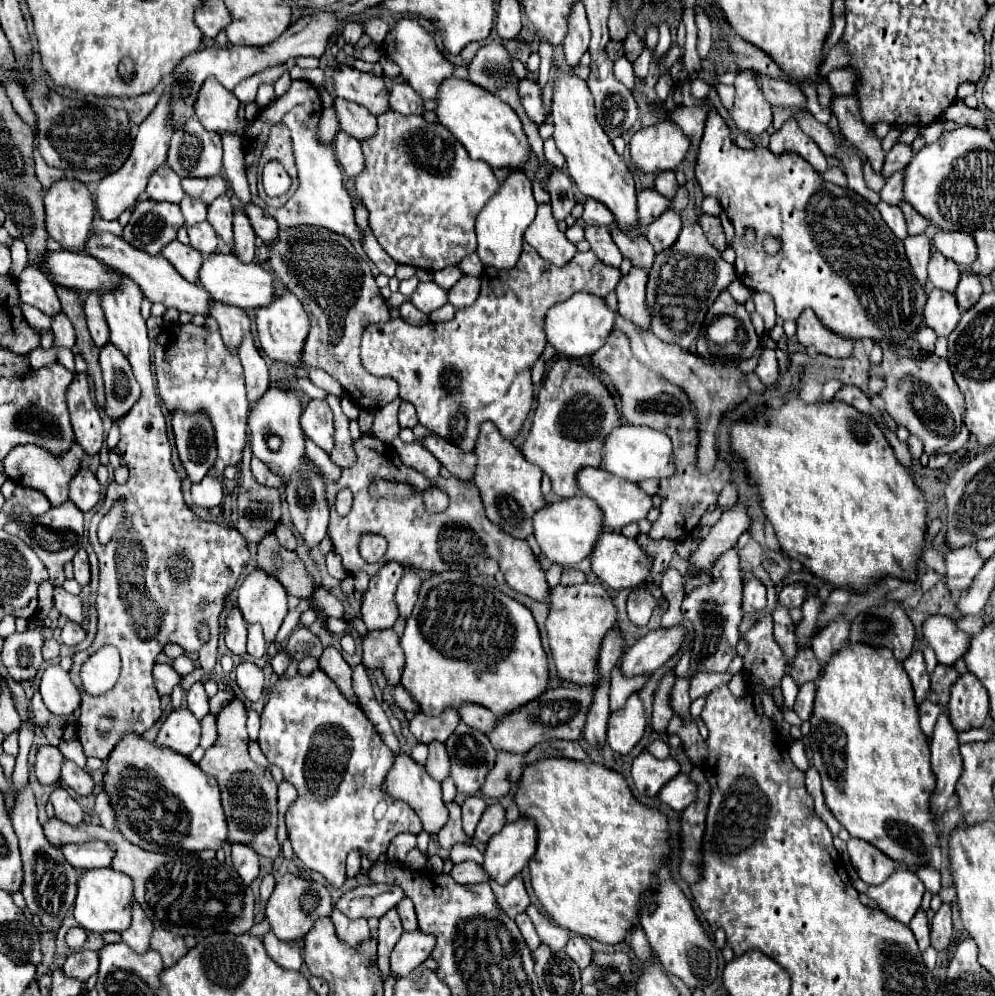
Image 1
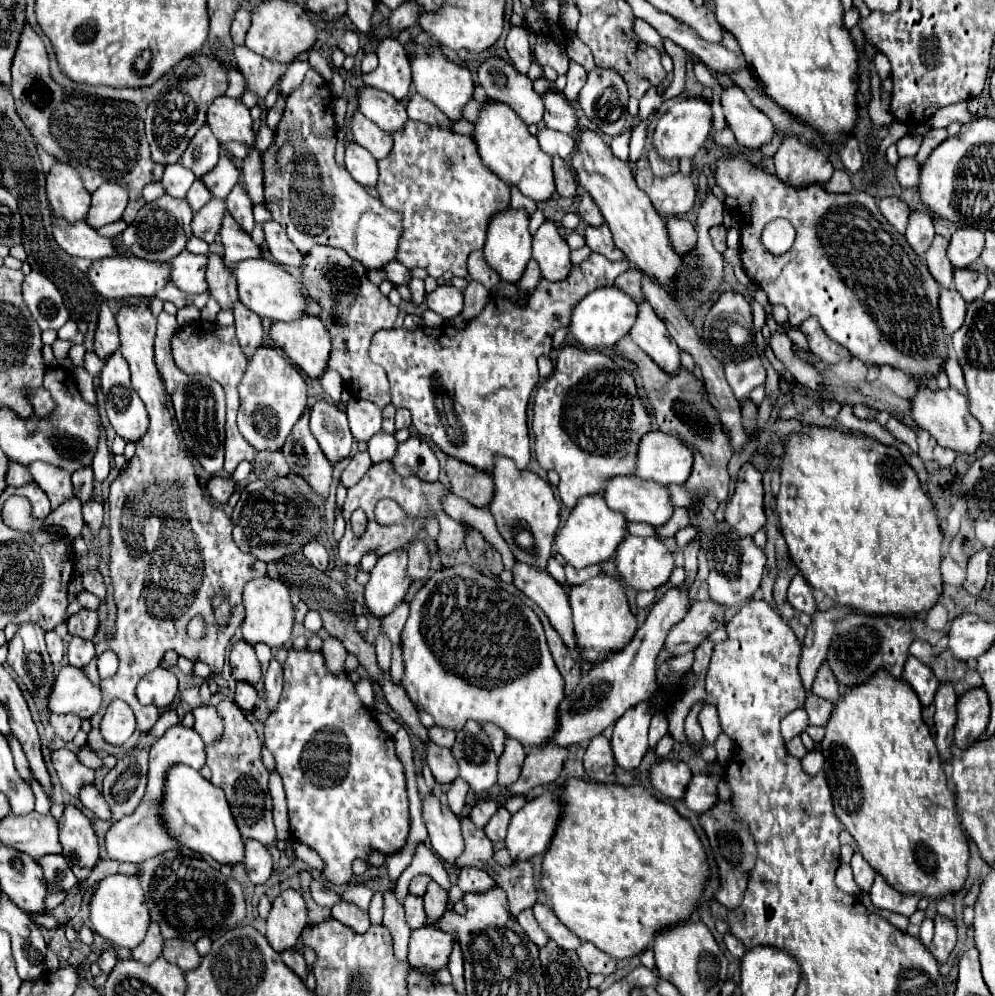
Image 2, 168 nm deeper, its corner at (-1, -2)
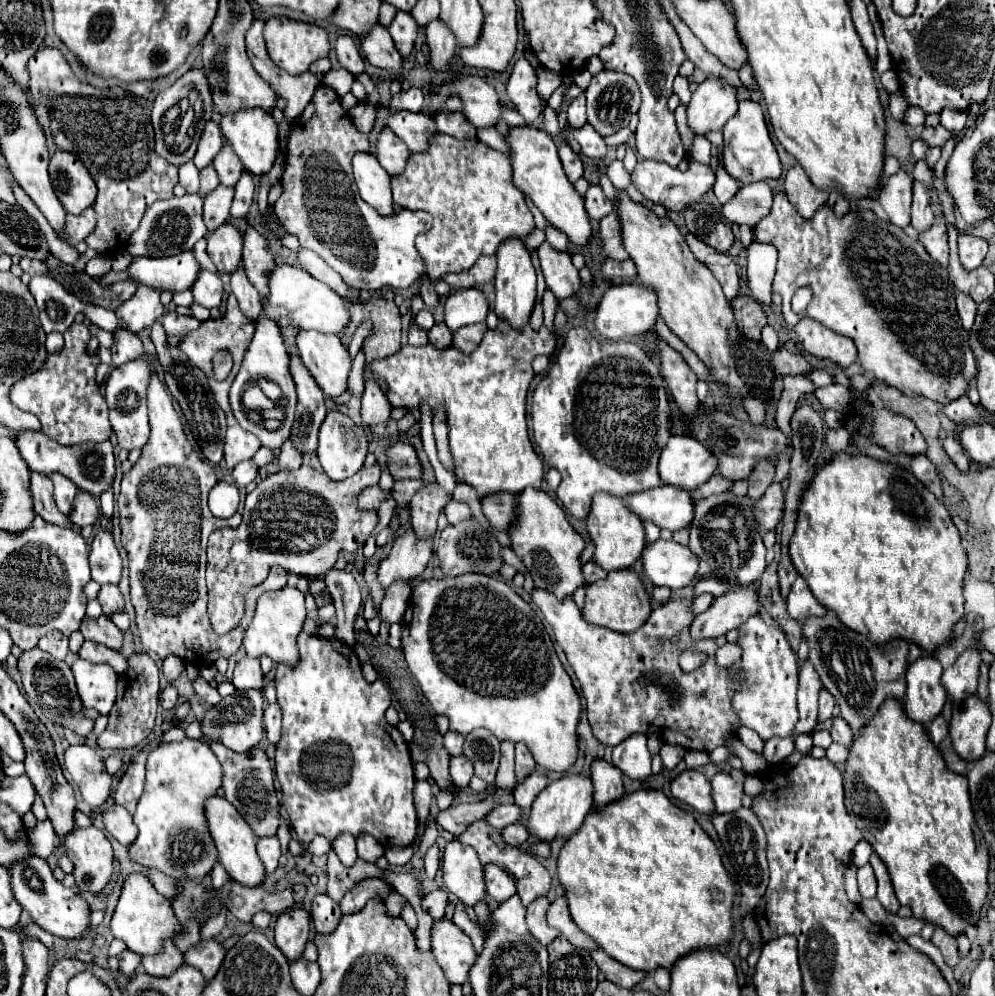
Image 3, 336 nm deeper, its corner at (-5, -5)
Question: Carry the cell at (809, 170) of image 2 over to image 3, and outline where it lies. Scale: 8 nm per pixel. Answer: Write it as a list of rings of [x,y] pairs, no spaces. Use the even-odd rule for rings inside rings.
[[[794,165],[786,173],[784,191],[788,201],[804,219],[812,219],[814,213],[828,201],[828,191],[816,189],[800,165]]]

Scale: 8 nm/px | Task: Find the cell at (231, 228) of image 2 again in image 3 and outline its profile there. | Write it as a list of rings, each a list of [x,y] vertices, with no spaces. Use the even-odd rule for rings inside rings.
[[[246,227],[246,231],[244,231],[242,263],[244,263],[250,283],[258,289],[260,297],[268,297],[268,275],[276,267],[274,253],[270,251],[266,237],[260,235],[252,227]]]

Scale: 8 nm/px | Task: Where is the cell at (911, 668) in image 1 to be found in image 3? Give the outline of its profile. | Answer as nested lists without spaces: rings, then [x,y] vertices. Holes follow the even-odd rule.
[[[922,655],[906,671],[906,697],[904,697],[904,711],[908,719],[916,723],[930,723],[936,715],[940,715],[946,693],[942,685],[942,665],[938,659],[930,655]]]

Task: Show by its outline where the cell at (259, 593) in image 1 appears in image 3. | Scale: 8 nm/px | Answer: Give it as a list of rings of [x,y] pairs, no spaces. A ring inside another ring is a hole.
[[[286,585],[282,589],[262,593],[256,601],[254,617],[244,631],[242,647],[246,649],[246,655],[248,657],[268,655],[276,663],[284,663],[288,667],[294,667],[300,661],[296,637],[302,631],[304,619],[306,619],[306,607],[304,607],[304,593],[300,589]]]

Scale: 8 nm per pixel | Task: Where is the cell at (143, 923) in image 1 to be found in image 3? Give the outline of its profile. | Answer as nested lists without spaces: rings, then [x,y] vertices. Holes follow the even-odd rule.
[[[164,943],[164,953],[142,957],[142,967],[152,977],[170,977],[180,965],[184,963],[184,957],[176,949],[174,943]]]

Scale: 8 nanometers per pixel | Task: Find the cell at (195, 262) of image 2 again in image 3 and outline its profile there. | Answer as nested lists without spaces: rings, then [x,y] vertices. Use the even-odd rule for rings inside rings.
[[[200,271],[194,287],[192,287],[192,293],[194,293],[194,301],[202,307],[208,307],[208,309],[214,309],[222,303],[222,297],[224,297],[224,289],[222,289],[222,281],[216,273],[210,273],[210,271]]]

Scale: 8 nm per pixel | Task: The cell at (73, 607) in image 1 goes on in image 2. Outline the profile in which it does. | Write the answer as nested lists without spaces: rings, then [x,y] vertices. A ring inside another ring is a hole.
[[[82,608],[76,614],[72,614],[66,624],[68,624],[68,632],[72,636],[82,636],[82,638],[90,640],[98,630],[98,614],[94,610]]]

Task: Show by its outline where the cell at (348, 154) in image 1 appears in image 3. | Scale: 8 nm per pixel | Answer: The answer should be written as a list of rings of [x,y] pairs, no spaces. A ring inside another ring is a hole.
[[[368,153],[354,157],[354,177],[362,199],[380,215],[394,215],[394,201],[390,191],[390,175],[382,169],[378,159]]]

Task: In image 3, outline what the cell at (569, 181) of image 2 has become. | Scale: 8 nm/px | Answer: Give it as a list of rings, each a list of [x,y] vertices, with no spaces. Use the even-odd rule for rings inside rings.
[[[560,145],[558,151],[560,151],[560,159],[562,159],[562,165],[564,165],[564,171],[566,171],[570,183],[576,183],[584,175],[580,155],[576,155],[568,145]]]

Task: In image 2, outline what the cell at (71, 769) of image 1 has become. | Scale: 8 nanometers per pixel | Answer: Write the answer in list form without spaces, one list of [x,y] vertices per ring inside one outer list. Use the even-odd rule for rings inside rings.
[[[84,784],[80,788],[80,794],[78,794],[80,802],[92,810],[98,818],[104,818],[104,820],[110,820],[110,808],[106,804],[106,800],[102,798],[102,794],[98,792],[98,788],[94,784]]]

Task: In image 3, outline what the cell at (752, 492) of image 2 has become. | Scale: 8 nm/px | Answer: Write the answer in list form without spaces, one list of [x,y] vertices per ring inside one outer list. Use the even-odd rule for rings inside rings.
[[[772,483],[764,497],[754,505],[754,515],[758,519],[758,525],[764,531],[776,529],[780,517],[784,513],[784,491],[780,487],[780,483]]]

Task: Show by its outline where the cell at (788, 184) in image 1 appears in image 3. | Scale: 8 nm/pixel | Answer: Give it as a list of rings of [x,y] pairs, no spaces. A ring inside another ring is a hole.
[[[784,193],[774,195],[774,207],[770,215],[754,227],[754,237],[778,249],[778,267],[772,287],[782,295],[784,319],[790,327],[800,319],[800,315],[790,309],[790,299],[796,289],[810,287],[812,301],[804,315],[820,321],[834,333],[850,337],[858,347],[858,361],[870,377],[896,387],[904,395],[926,397],[942,405],[966,395],[970,381],[978,375],[976,355],[972,353],[968,331],[958,317],[948,269],[936,263],[920,241],[908,237],[900,227],[878,219],[870,209],[854,209],[838,219],[830,207],[822,207],[814,219],[806,221],[794,211]]]

